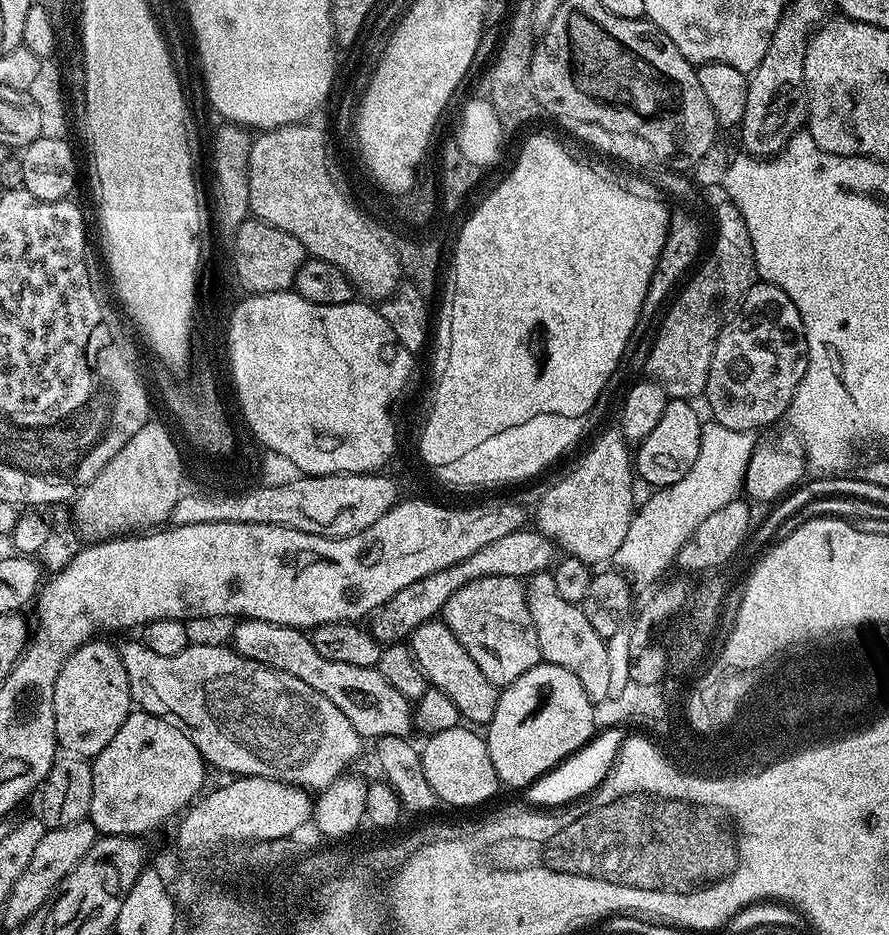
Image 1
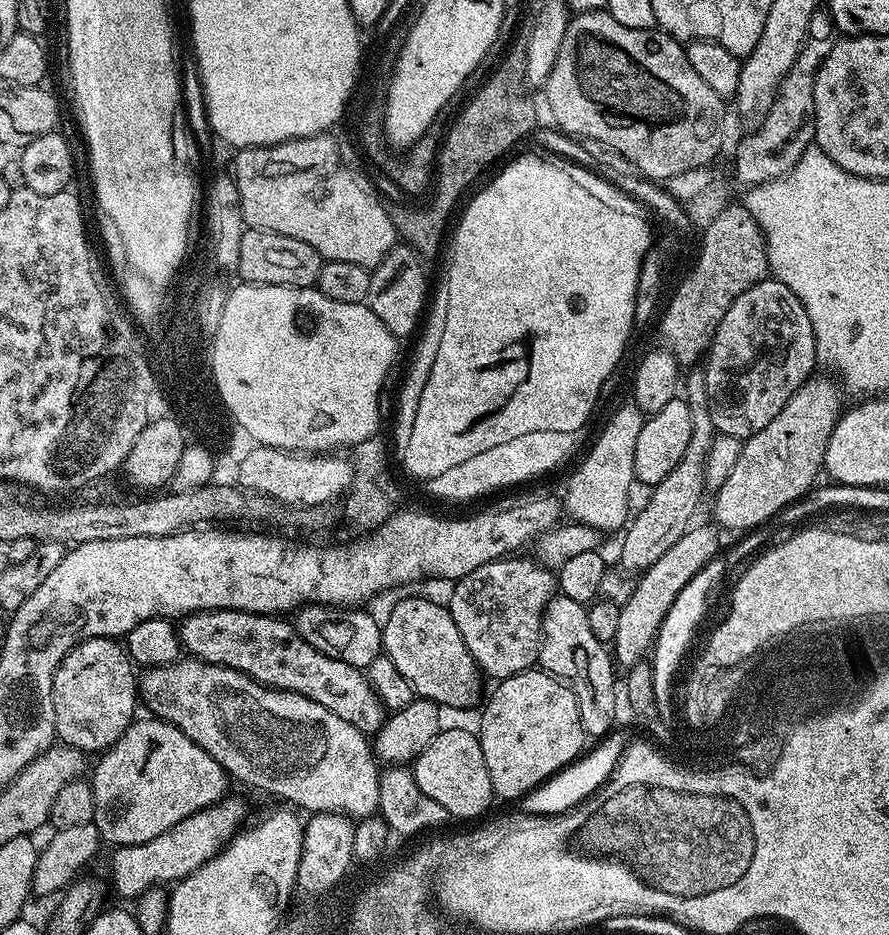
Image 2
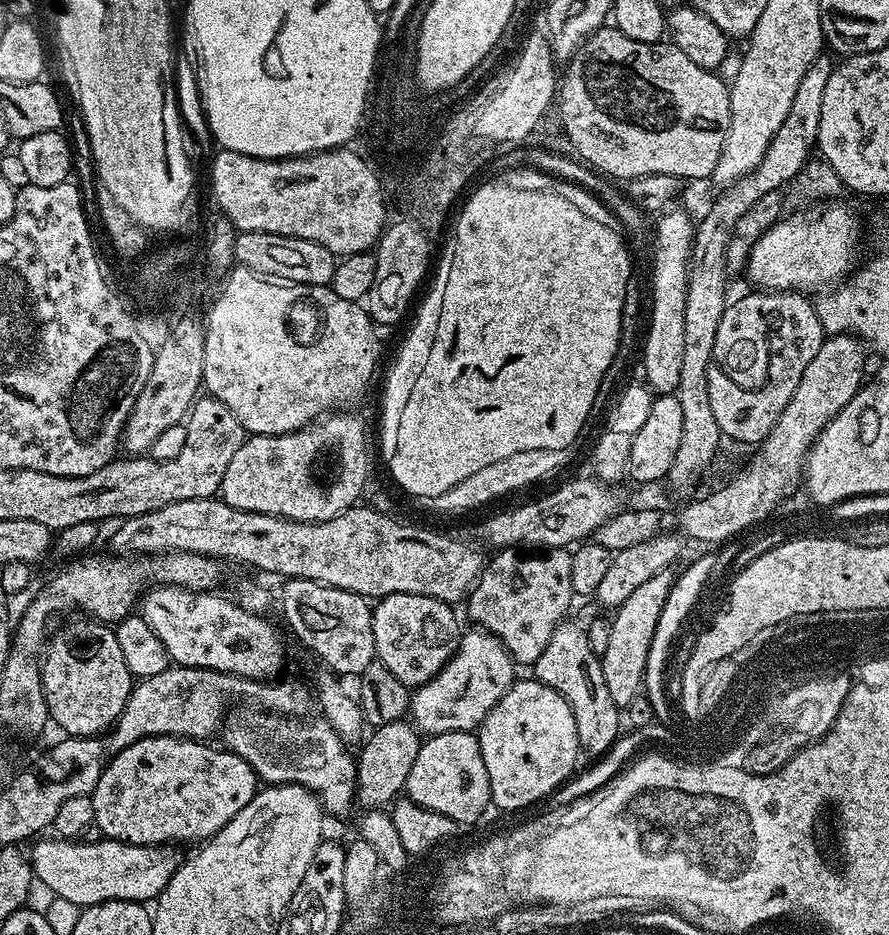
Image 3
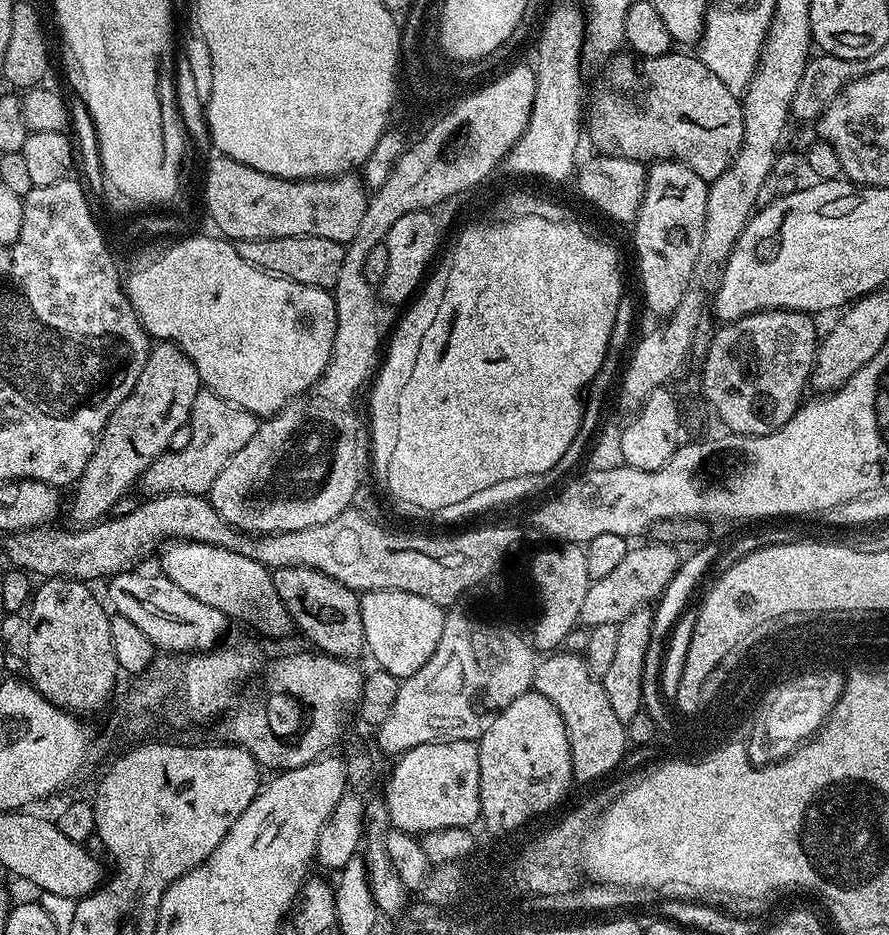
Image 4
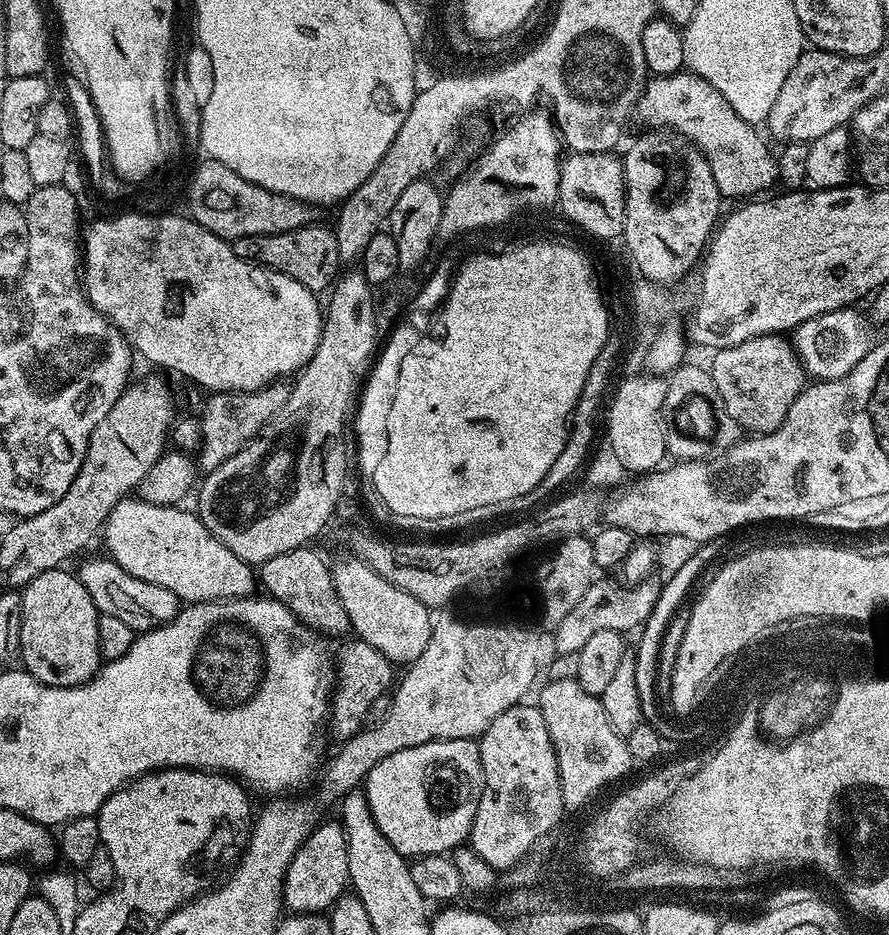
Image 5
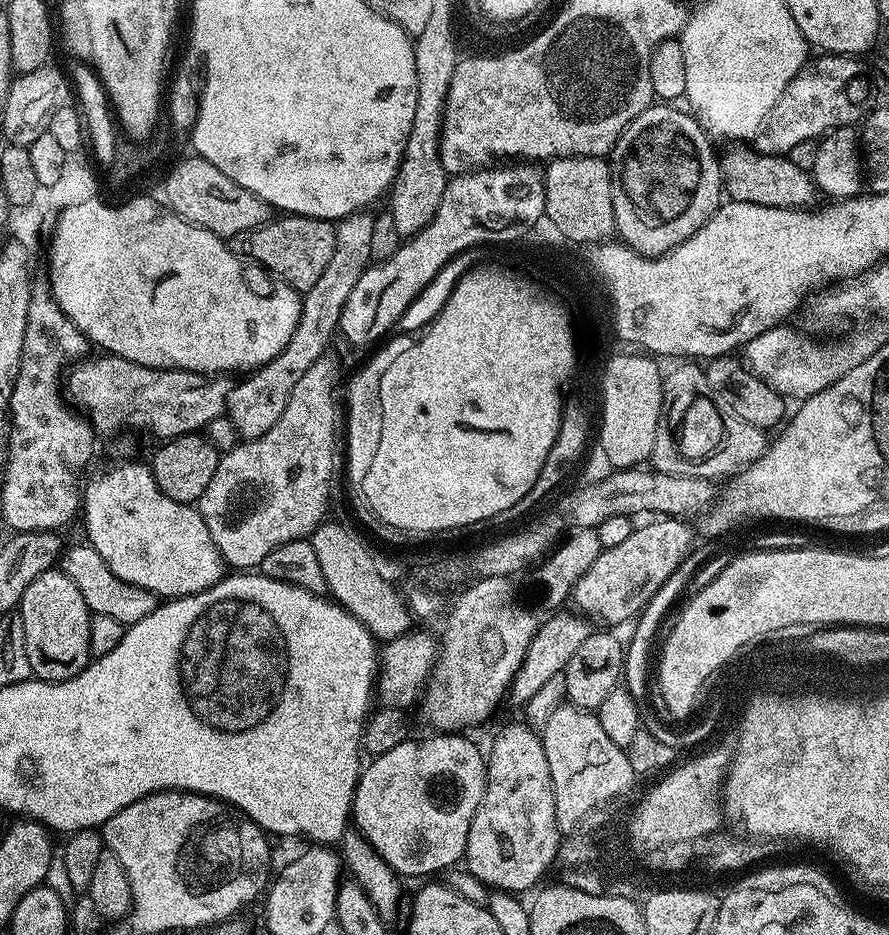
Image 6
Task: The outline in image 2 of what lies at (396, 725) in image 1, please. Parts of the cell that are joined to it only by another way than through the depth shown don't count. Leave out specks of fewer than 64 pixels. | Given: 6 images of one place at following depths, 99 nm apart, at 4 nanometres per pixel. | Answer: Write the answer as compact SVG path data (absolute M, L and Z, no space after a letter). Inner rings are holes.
M218 610L217 612L193 612L179 621L178 631L183 651L189 657L205 660L218 666L226 666L254 678L259 684L268 688L281 688L294 694L302 694L318 706L326 706L330 714L338 714L342 722L350 722L358 731L365 734L375 734L386 719L386 709L371 686L367 675L361 669L350 666L346 662L338 662L310 646L310 642L302 639L296 633L295 627L288 624L287 619L279 615L259 616L253 612L238 610Z

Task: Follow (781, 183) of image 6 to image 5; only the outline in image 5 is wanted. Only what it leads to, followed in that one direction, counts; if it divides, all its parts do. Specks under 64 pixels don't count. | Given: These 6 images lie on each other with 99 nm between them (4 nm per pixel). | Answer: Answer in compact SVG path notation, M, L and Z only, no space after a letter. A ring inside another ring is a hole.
M681 70L673 76L658 76L649 79L645 83L640 101L636 104L634 116L637 121L640 119L644 123L645 129L671 130L696 145L708 158L710 174L714 174L714 182L718 186L721 197L756 198L767 193L764 191L772 183L774 185L777 183L778 160L774 152L771 152L764 145L765 137L763 135L760 137L756 133L759 131L753 125L747 124L742 118L738 118L738 114L734 114L734 110L722 98L722 94L718 94L718 90L714 90L714 86L710 86L710 82L706 82L701 76L696 76L687 70Z

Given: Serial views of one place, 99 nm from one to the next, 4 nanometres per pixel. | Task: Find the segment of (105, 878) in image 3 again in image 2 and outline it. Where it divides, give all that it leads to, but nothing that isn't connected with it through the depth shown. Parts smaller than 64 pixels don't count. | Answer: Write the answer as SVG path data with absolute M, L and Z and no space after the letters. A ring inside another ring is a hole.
M225 798L182 818L182 822L170 826L170 830L162 830L158 838L150 838L150 842L117 847L112 856L113 890L132 902L154 886L175 885L220 853L228 841L241 831L245 823L243 820L243 802Z

